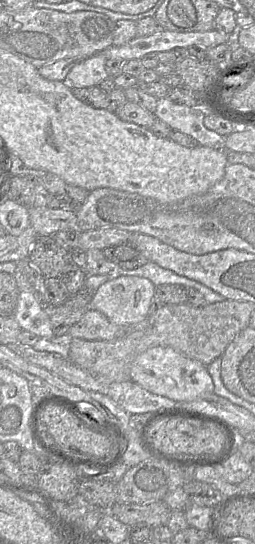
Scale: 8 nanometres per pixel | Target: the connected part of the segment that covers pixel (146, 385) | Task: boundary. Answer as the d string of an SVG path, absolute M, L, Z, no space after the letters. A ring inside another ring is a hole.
M153 347L140 354L130 369L131 381L152 394L177 402L195 400L204 393L214 392L214 383L207 366L190 359L170 347Z

